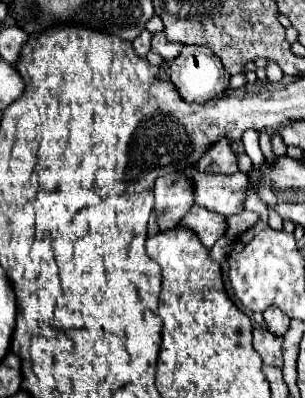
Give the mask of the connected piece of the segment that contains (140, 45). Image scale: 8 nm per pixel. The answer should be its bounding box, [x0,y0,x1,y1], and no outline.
[133,29,151,57]

